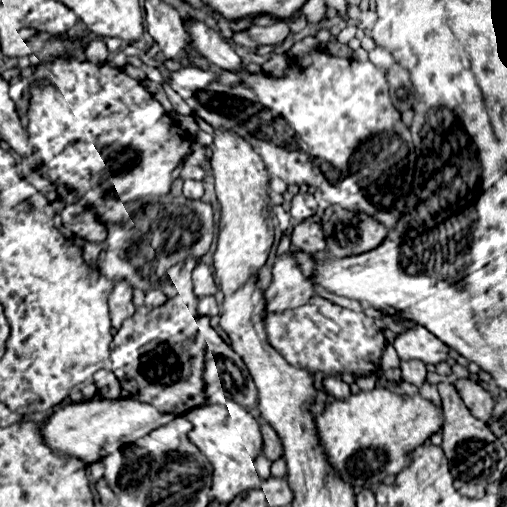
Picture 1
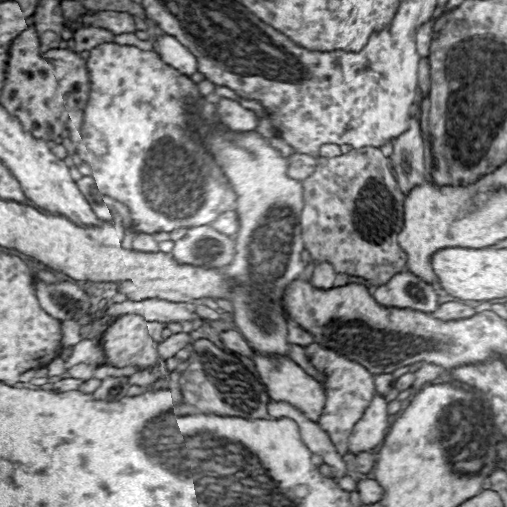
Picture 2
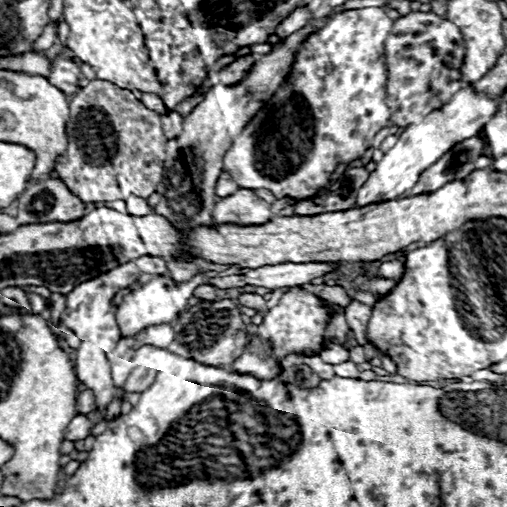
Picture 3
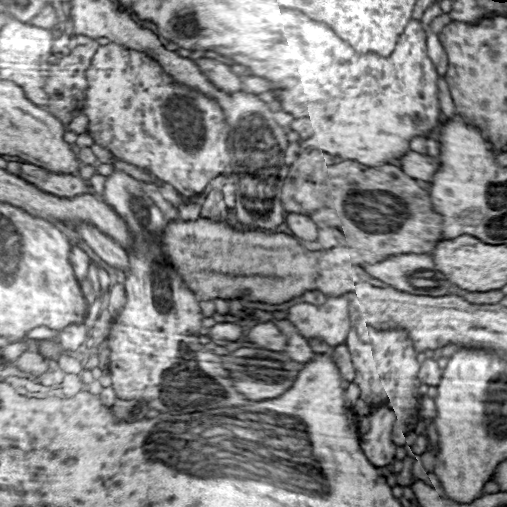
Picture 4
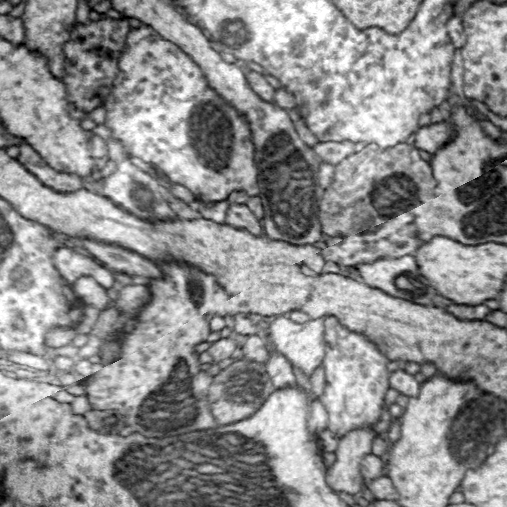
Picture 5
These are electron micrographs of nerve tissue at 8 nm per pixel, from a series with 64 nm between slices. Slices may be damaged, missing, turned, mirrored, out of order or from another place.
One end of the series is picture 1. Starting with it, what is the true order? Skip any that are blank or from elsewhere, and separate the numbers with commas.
1, 4, 5, 3, 2

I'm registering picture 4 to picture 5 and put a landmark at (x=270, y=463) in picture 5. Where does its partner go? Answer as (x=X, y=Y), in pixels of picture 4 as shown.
(x=310, y=437)

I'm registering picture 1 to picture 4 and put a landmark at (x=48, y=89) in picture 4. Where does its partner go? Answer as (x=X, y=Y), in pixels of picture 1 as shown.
(x=55, y=26)

